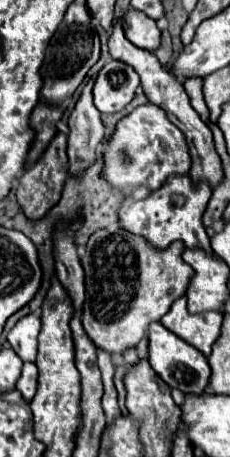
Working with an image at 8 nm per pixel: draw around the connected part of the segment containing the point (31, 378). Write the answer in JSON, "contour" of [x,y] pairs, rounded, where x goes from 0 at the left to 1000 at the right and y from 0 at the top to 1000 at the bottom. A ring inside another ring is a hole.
{"contour":[[[100,794],[100,816],[74,834],[74,851],[91,856],[91,864],[135,877],[143,864],[152,864],[152,851],[161,851],[161,825],[170,825],[170,812],[152,803],[152,794]]]}

